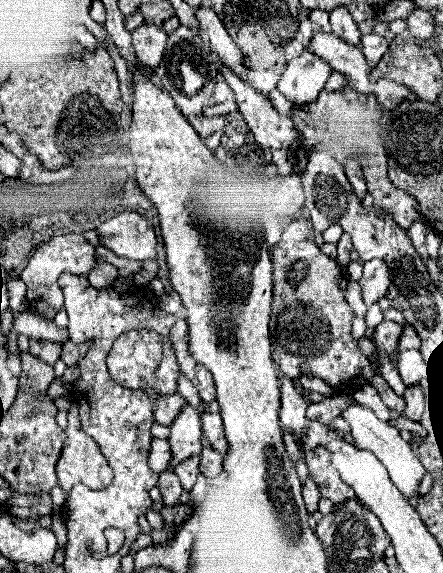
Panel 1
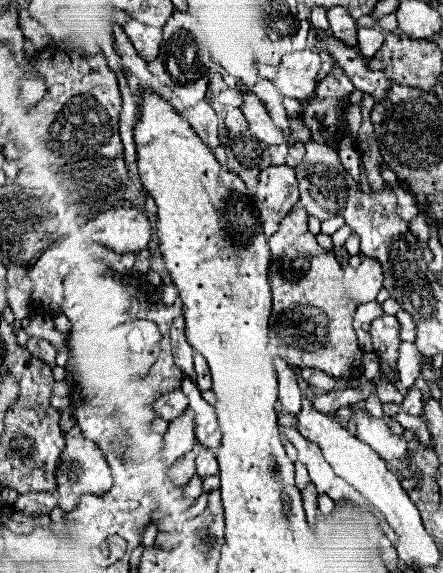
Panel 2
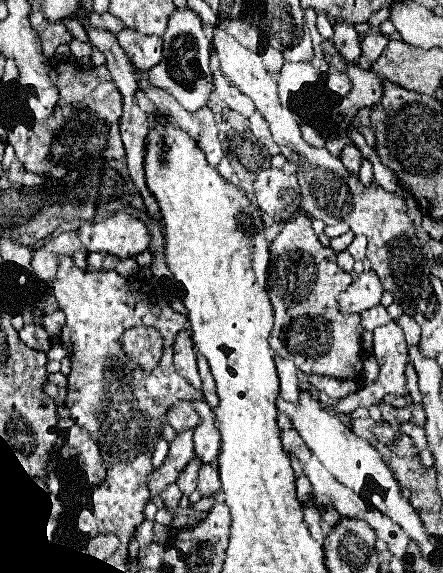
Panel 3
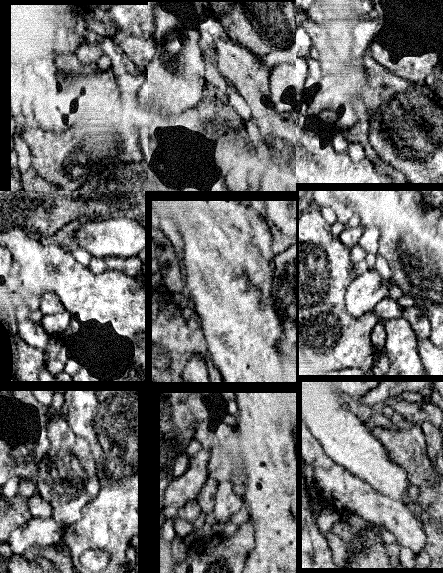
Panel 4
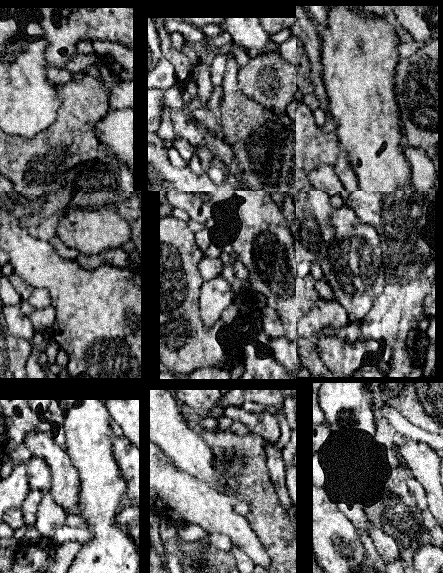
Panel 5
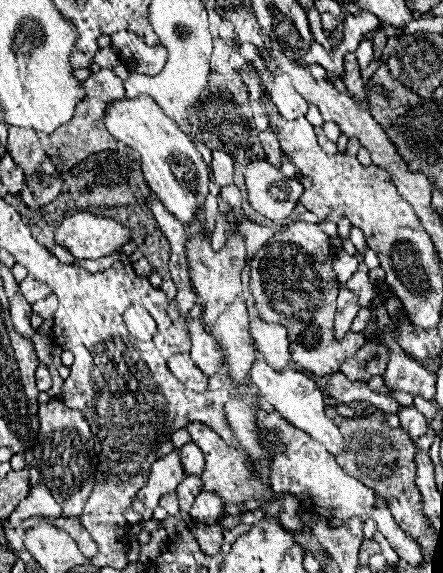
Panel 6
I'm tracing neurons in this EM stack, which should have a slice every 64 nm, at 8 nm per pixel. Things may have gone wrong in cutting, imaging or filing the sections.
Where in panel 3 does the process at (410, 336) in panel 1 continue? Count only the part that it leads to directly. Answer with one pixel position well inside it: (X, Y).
(412, 331)

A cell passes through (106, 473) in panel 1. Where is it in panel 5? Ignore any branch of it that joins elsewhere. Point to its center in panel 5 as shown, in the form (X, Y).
(355, 267)

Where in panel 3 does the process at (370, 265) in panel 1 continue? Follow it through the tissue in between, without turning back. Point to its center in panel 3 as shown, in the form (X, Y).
(367, 292)

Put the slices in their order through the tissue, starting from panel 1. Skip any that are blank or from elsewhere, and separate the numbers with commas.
1, 2, 3, 4, 5, 6

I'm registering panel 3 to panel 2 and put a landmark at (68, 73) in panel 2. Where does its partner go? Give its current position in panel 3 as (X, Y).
(71, 80)

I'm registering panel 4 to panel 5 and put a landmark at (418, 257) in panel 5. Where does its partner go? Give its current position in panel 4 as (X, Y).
(129, 465)

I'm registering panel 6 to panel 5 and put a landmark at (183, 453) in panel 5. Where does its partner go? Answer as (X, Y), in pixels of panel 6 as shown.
(329, 445)

